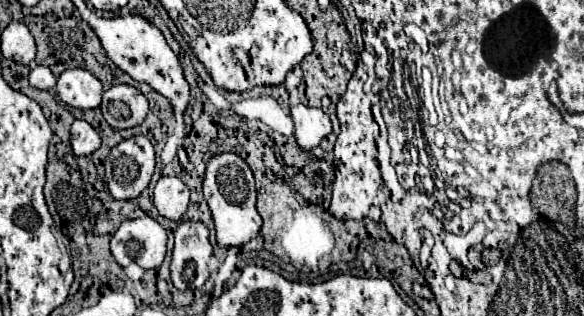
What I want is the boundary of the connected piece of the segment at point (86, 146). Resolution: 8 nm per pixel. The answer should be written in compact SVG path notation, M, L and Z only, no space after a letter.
M76 119L72 123L72 149L74 149L74 155L92 155L98 147L100 147L100 135L98 131L82 121L82 119Z

